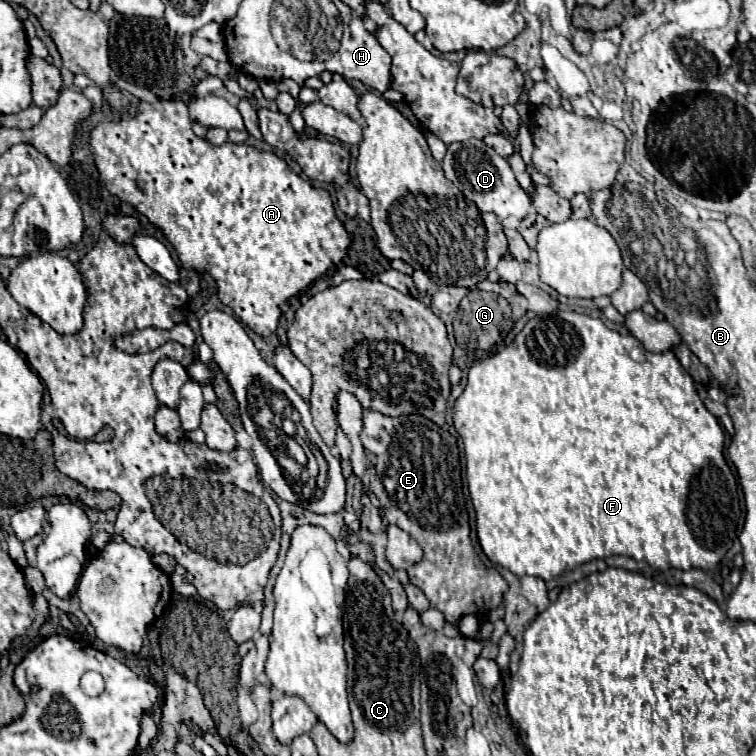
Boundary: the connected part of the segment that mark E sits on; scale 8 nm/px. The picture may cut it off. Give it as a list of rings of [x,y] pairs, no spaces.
[[[363,410],[361,442],[365,446],[365,454],[369,458],[371,472],[373,472],[369,474],[369,488],[379,498],[385,518],[389,520],[389,524],[397,524],[401,530],[411,534],[423,548],[421,562],[407,570],[411,584],[415,584],[425,592],[427,600],[431,602],[431,608],[441,610],[449,624],[457,624],[467,614],[485,616],[491,610],[495,610],[503,602],[503,594],[507,592],[507,582],[499,572],[493,574],[493,570],[485,568],[485,564],[477,558],[471,546],[457,440],[455,444],[445,442],[445,438],[441,436],[441,428],[419,414],[389,418],[373,410]]]

